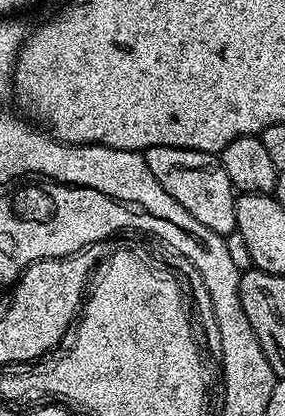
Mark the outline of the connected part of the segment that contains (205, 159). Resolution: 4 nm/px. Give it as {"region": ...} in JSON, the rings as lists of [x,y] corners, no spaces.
{"region":[[[160,145],[149,147],[144,153],[148,169],[152,169],[152,177],[160,181],[164,193],[176,201],[176,205],[184,205],[200,225],[212,229],[212,233],[220,236],[231,235],[238,229],[236,225],[236,192],[232,181],[228,181],[228,173],[224,173],[224,165],[217,154],[208,151],[193,151]]]}

